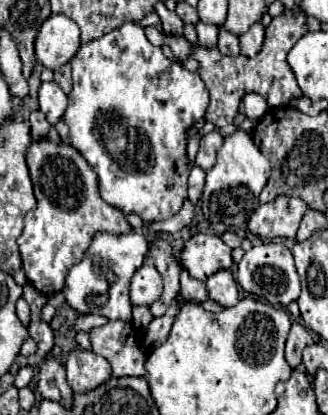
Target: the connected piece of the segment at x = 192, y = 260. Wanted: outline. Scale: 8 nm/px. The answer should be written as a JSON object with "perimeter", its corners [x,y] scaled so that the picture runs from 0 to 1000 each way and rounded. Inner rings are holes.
{"perimeter":[[[598,564],[549,602],[543,631],[598,675],[628,675],[665,651],[707,641],[701,598],[659,564]]]}

